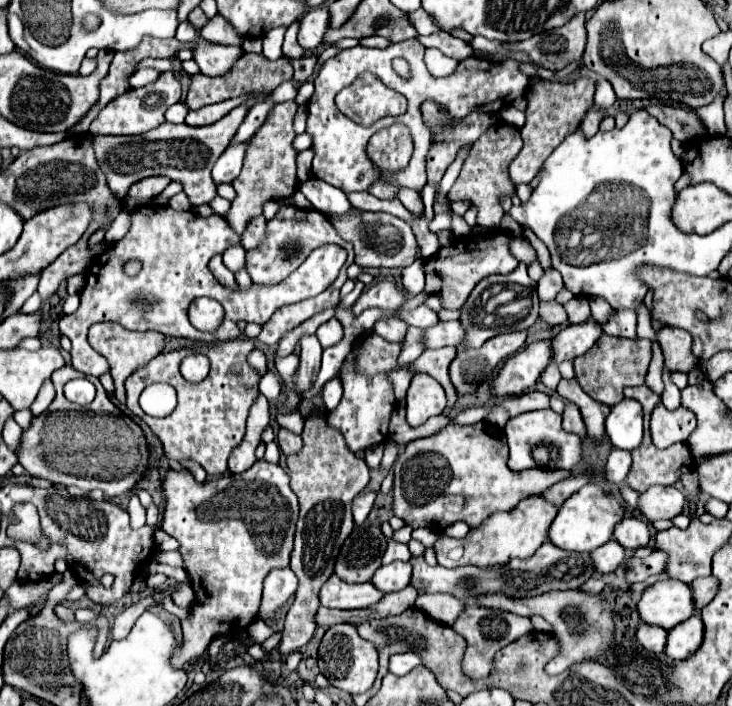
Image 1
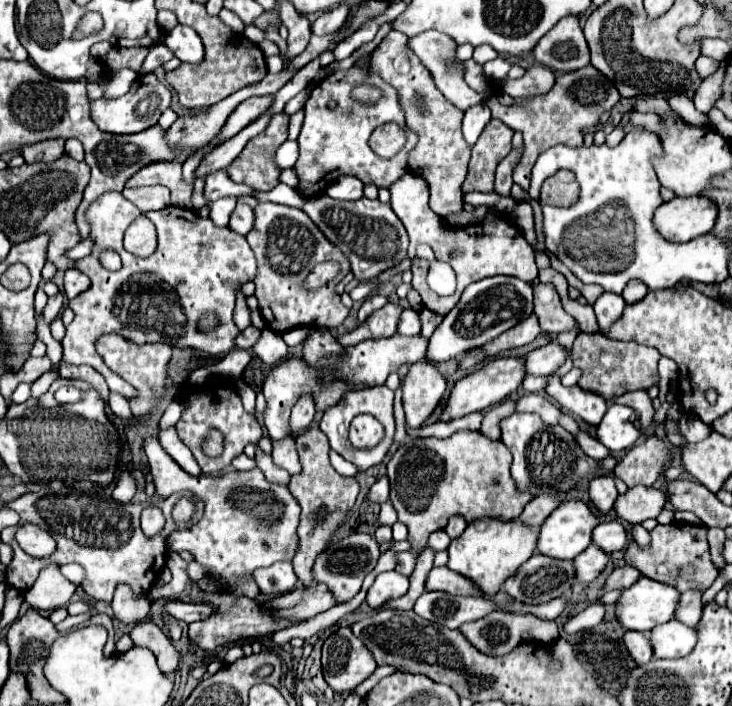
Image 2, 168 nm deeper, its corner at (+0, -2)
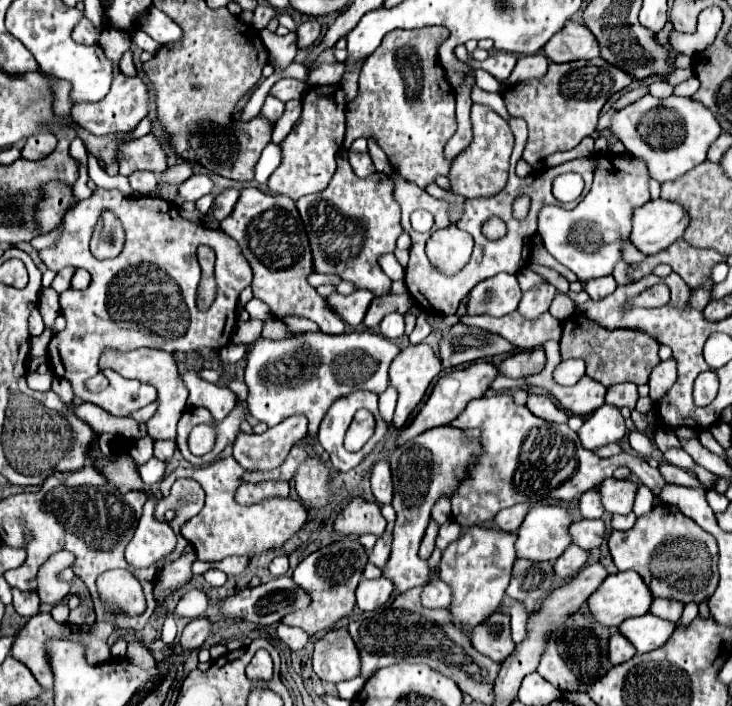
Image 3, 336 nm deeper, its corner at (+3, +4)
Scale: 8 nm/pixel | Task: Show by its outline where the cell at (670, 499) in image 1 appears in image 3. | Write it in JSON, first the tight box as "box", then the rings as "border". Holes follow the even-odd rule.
{"box":[596,477,638,515],"border":[[[610,477],[610,479],[604,479],[596,489],[600,491],[602,505],[608,513],[626,515],[626,513],[632,511],[634,495],[636,495],[636,489],[638,489],[638,485],[634,481],[630,481],[630,479],[618,481],[618,479]]]}

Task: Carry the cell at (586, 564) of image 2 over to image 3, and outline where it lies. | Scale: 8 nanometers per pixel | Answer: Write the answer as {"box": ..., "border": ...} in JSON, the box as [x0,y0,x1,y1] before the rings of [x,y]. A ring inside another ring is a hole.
{"box":[554,545,588,579],"border":[[[568,545],[566,551],[554,563],[554,575],[568,579],[586,565],[586,559],[588,559],[588,551],[580,551],[580,547]]]}

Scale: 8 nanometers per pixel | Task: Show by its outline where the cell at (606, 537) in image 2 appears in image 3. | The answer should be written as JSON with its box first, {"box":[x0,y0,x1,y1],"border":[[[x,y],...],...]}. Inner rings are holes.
{"box":[568,519,604,551],"border":[[[598,519],[598,521],[578,521],[578,523],[572,523],[568,527],[568,535],[572,537],[572,543],[578,545],[580,549],[584,551],[590,551],[590,549],[596,549],[600,547],[602,539],[604,539],[604,523]]]}

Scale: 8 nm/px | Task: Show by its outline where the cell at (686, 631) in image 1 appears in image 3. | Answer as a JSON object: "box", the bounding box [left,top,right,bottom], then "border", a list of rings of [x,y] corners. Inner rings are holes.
{"box":[618,613,674,653],"border":[[[646,613],[626,619],[618,625],[618,631],[636,647],[638,653],[648,653],[666,643],[666,639],[674,633],[674,623]]]}

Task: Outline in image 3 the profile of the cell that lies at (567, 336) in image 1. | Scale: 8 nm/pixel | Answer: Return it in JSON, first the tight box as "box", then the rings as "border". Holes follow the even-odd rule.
{"box":[498,349,546,379],"border":[[[544,349],[518,351],[498,365],[498,373],[504,377],[520,379],[520,377],[530,377],[530,375],[540,373],[544,369],[544,365],[546,365]]]}

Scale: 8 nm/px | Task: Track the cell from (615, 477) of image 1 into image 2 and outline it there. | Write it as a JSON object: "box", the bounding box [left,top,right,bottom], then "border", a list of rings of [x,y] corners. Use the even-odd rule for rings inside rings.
{"box":[589,475,617,513],"border":[[[609,475],[595,477],[595,479],[589,483],[589,497],[591,497],[591,501],[597,505],[599,511],[603,511],[603,513],[611,511],[615,499],[617,499],[615,477],[609,477]]]}

